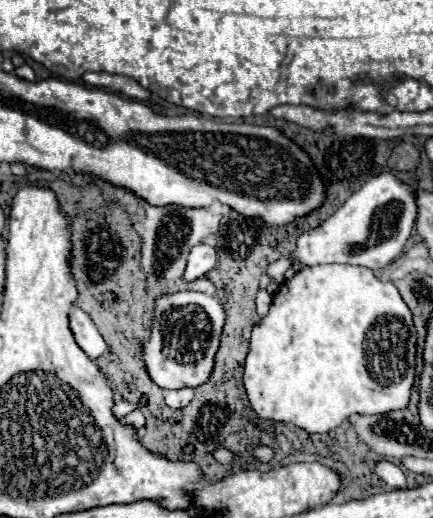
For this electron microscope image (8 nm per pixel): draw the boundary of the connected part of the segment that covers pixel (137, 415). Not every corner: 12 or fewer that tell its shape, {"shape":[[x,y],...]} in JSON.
{"shape":[[140,410],[130,412],[122,418],[124,426],[138,428],[144,426],[144,416]]}

